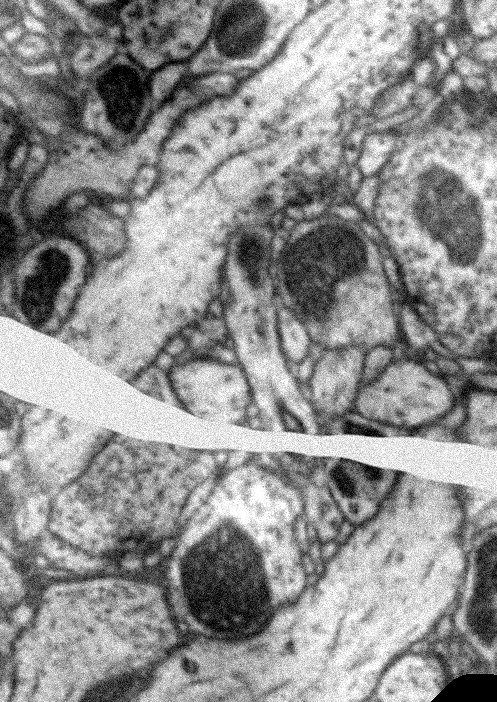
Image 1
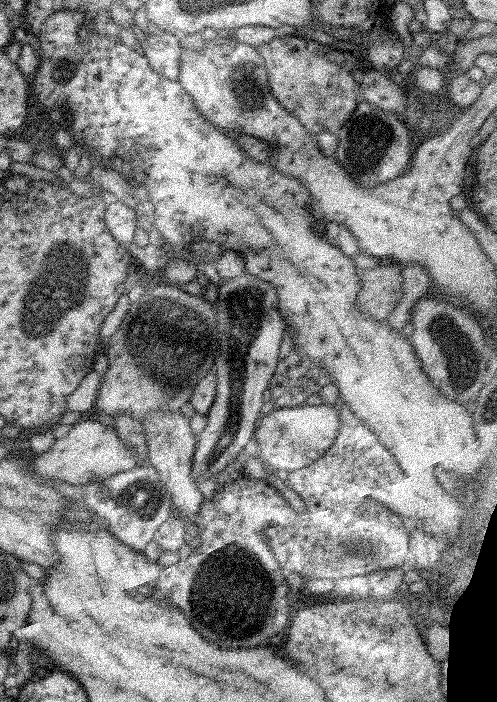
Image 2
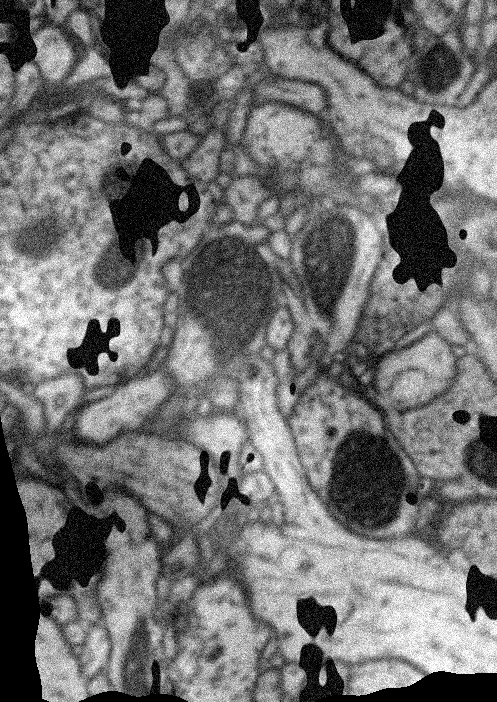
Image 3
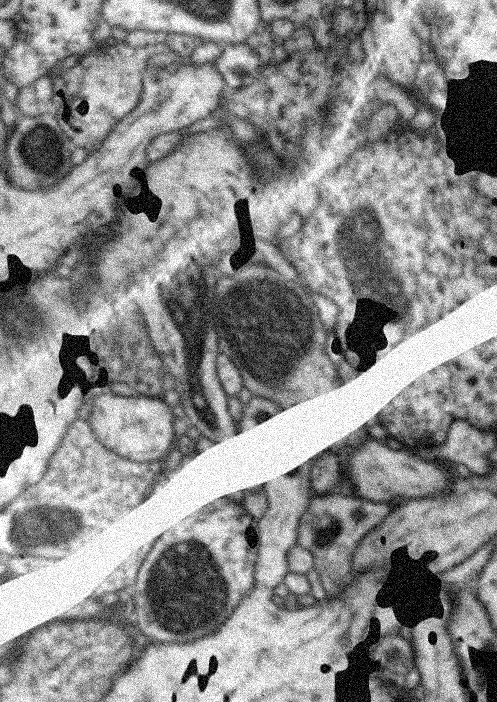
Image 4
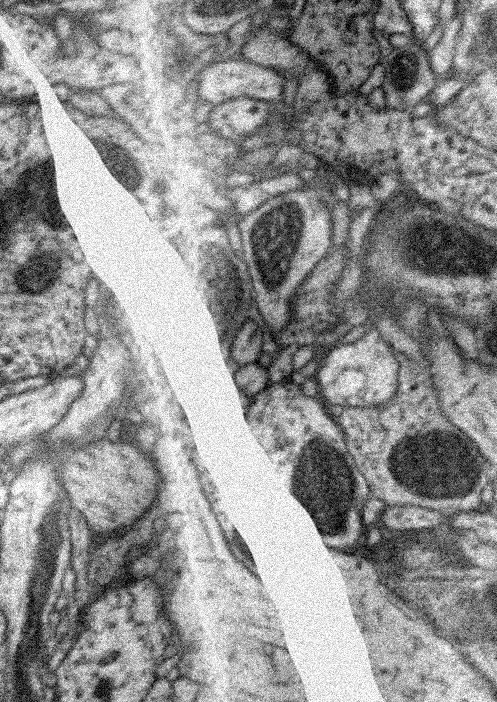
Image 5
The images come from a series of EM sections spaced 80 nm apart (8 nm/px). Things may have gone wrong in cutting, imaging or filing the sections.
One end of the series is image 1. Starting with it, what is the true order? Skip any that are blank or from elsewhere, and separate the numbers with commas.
1, 2, 4, 3, 5

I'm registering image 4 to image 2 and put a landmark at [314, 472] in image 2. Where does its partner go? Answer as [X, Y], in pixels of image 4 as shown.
[128, 467]

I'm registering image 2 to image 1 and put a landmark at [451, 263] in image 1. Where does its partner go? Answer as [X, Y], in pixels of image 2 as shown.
[45, 333]

